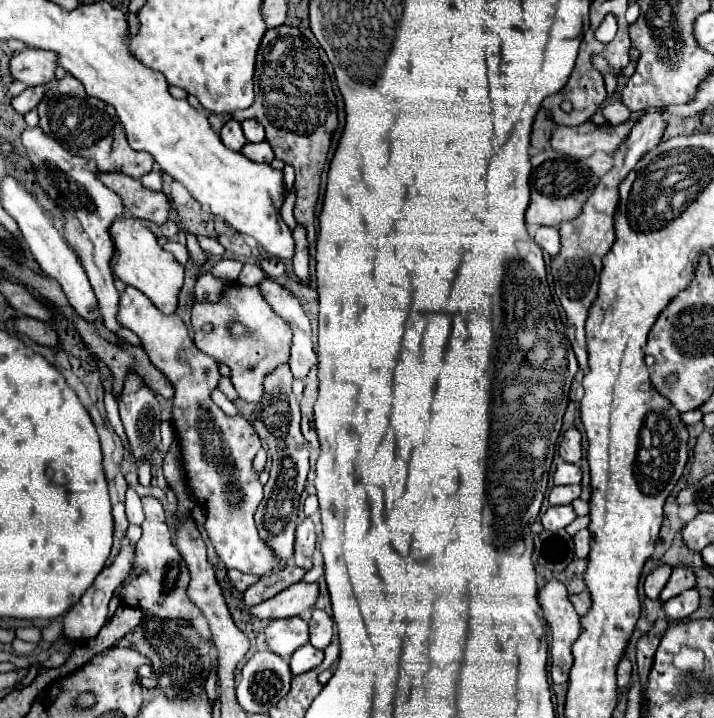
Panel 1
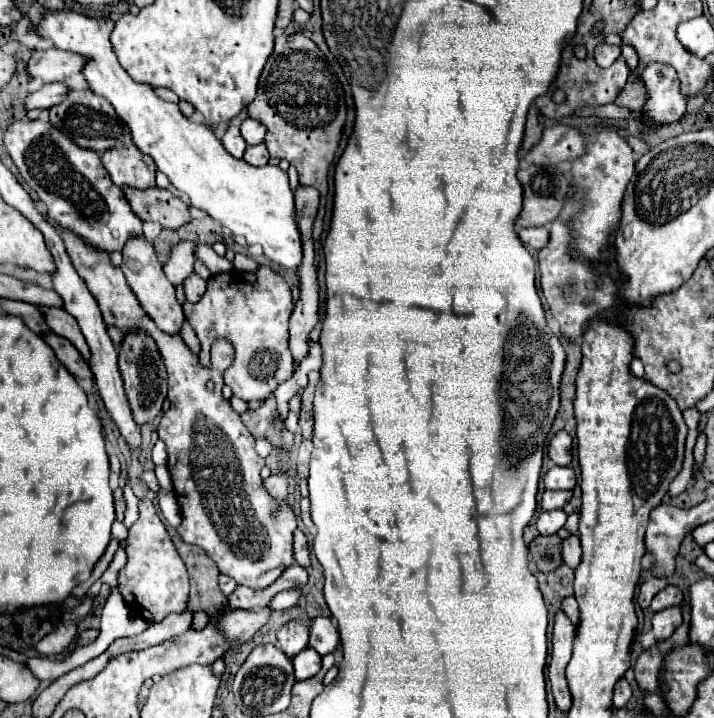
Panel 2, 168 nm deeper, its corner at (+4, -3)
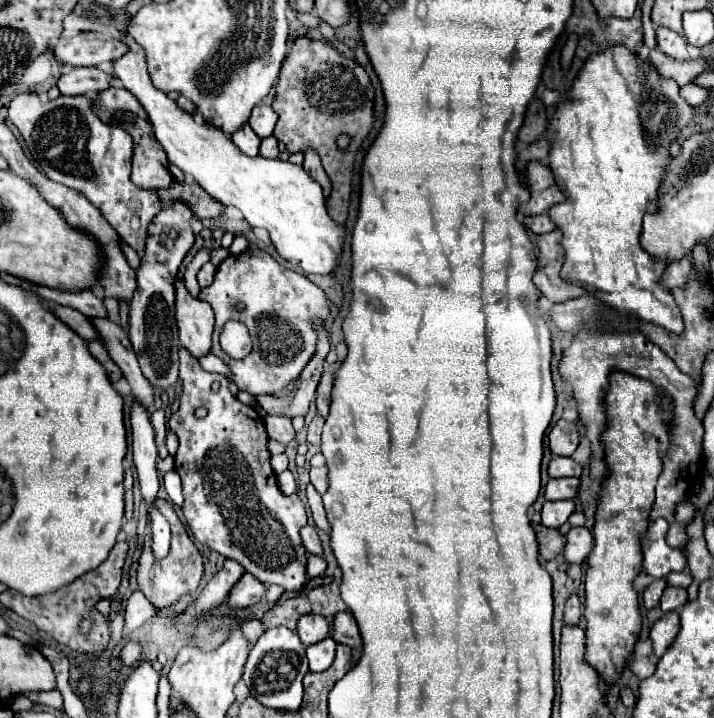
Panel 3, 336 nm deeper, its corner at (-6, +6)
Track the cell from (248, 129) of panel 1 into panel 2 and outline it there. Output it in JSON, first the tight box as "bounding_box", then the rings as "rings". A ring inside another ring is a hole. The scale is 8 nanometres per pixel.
{"bounding_box":[240,118,266,144],"rings":[[[246,118],[240,126],[240,132],[244,136],[244,140],[248,144],[260,144],[264,142],[264,136],[266,136],[266,126],[258,120],[252,120],[252,118]]]}

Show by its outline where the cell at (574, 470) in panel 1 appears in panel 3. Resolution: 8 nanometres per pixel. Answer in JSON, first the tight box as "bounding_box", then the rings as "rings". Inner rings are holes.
{"bounding_box":[548,457,582,477],"rings":[[[552,457],[548,465],[550,477],[580,477],[582,467],[572,457]]]}

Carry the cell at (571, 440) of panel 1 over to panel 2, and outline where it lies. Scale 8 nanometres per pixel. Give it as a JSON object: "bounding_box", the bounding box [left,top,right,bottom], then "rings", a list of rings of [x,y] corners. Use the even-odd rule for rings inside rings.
{"bounding_box":[548,430,572,466],"rings":[[[560,430],[548,446],[548,456],[558,466],[570,466],[572,462],[572,436],[566,430]]]}

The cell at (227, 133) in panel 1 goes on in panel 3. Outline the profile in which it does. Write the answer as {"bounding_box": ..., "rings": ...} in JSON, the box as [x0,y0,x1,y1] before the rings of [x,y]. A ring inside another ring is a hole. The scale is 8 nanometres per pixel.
{"bounding_box":[232,123,260,157],"rings":[[[248,123],[242,125],[242,129],[238,129],[238,131],[232,135],[232,141],[234,141],[234,145],[236,145],[242,153],[246,153],[246,155],[250,155],[250,157],[256,157],[256,155],[258,155],[260,139],[258,139],[258,135],[250,129]]]}

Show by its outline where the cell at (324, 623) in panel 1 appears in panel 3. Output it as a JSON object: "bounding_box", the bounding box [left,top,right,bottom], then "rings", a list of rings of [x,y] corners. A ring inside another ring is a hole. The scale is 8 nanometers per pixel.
{"bounding_box":[332,611,362,649],"rings":[[[350,611],[344,613],[336,613],[334,615],[334,631],[332,631],[332,639],[336,643],[344,643],[352,649],[360,649],[362,647],[362,637],[356,625],[356,619],[352,617]]]}

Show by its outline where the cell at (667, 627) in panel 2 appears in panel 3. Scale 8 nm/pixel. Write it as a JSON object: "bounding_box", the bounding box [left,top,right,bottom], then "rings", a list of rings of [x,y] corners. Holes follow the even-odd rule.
{"bounding_box":[650,611,680,657],"rings":[[[676,611],[666,613],[660,621],[654,623],[654,627],[650,629],[654,657],[662,657],[666,653],[666,649],[670,647],[674,637],[678,635],[678,629],[680,629],[680,617]]]}

